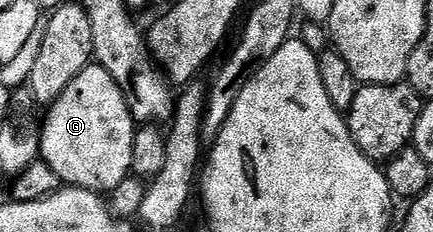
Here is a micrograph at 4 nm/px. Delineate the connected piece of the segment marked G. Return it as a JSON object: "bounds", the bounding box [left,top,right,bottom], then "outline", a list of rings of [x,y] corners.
{"bounds":[40,62,135,194],"outline":[[[93,62],[48,107],[41,126],[40,159],[55,170],[62,185],[110,194],[131,176],[135,121],[115,78]]]}

